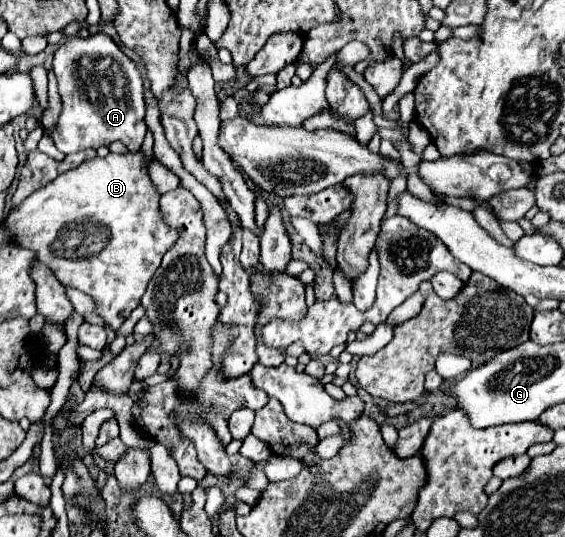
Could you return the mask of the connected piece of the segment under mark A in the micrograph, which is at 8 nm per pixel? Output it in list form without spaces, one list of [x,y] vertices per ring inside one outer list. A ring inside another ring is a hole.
[[[96,33],[88,39],[70,37],[62,43],[54,55],[54,75],[58,79],[58,91],[62,99],[62,111],[58,123],[50,137],[62,153],[76,153],[82,149],[98,149],[102,145],[110,147],[114,141],[122,141],[128,151],[140,151],[146,123],[144,123],[144,81],[136,63],[126,57],[120,47],[106,35]],[[112,57],[118,65],[108,65],[108,77],[80,77],[78,67],[82,59],[102,59]]]

